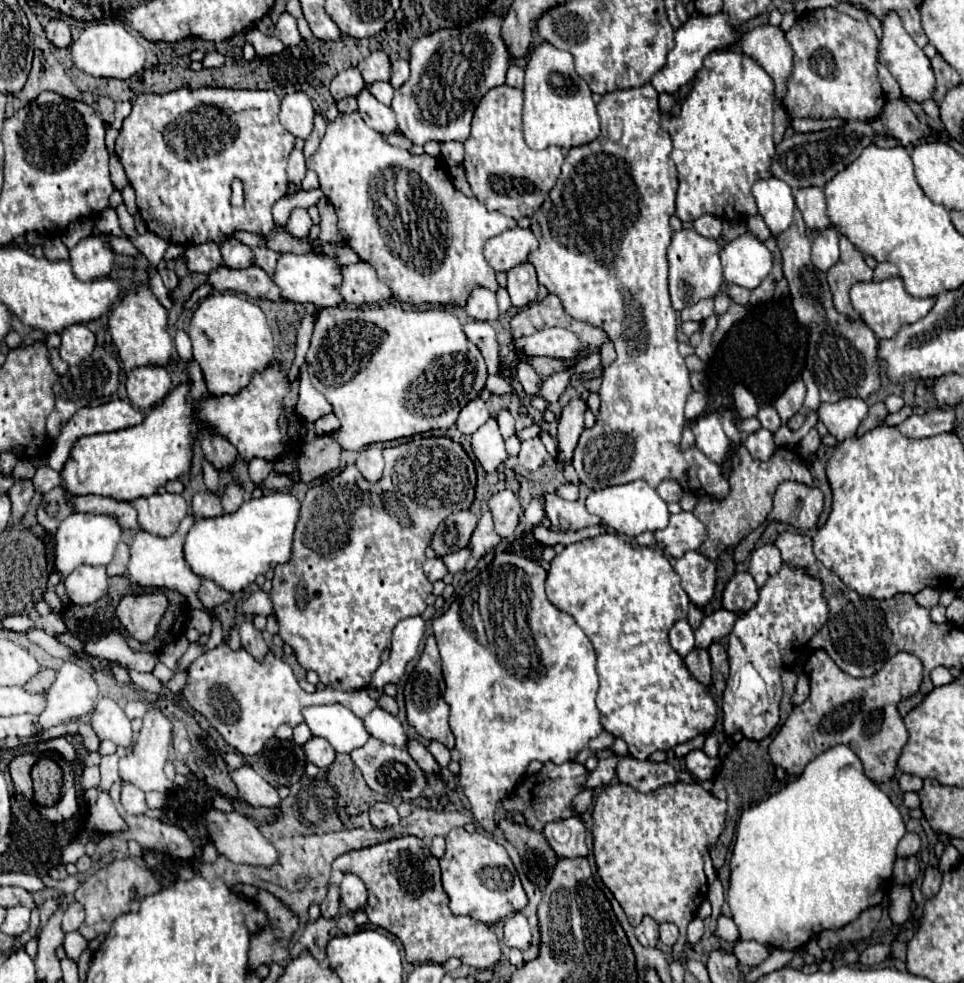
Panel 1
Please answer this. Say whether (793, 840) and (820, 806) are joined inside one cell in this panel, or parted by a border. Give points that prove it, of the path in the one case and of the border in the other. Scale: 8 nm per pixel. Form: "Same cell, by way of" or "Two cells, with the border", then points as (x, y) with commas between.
Same cell, by way of (803, 817)

